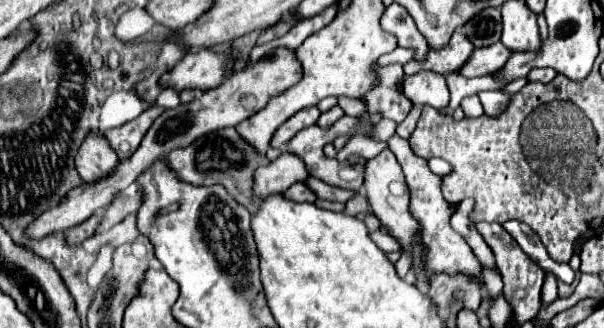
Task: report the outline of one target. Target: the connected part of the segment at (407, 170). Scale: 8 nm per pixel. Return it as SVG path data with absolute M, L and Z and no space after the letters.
M397 134L393 138L389 138L389 148L397 156L410 191L409 211L415 219L423 224L423 244L427 246L427 270L431 270L431 272L445 272L449 276L463 274L469 280L481 282L481 264L479 264L479 260L475 258L473 250L463 240L463 236L459 236L451 228L451 224L449 224L449 218L453 214L453 206L441 194L441 180L443 178L437 176L437 174L433 174L429 170L427 160L419 158L411 150L409 142L403 140L403 138L399 138Z

